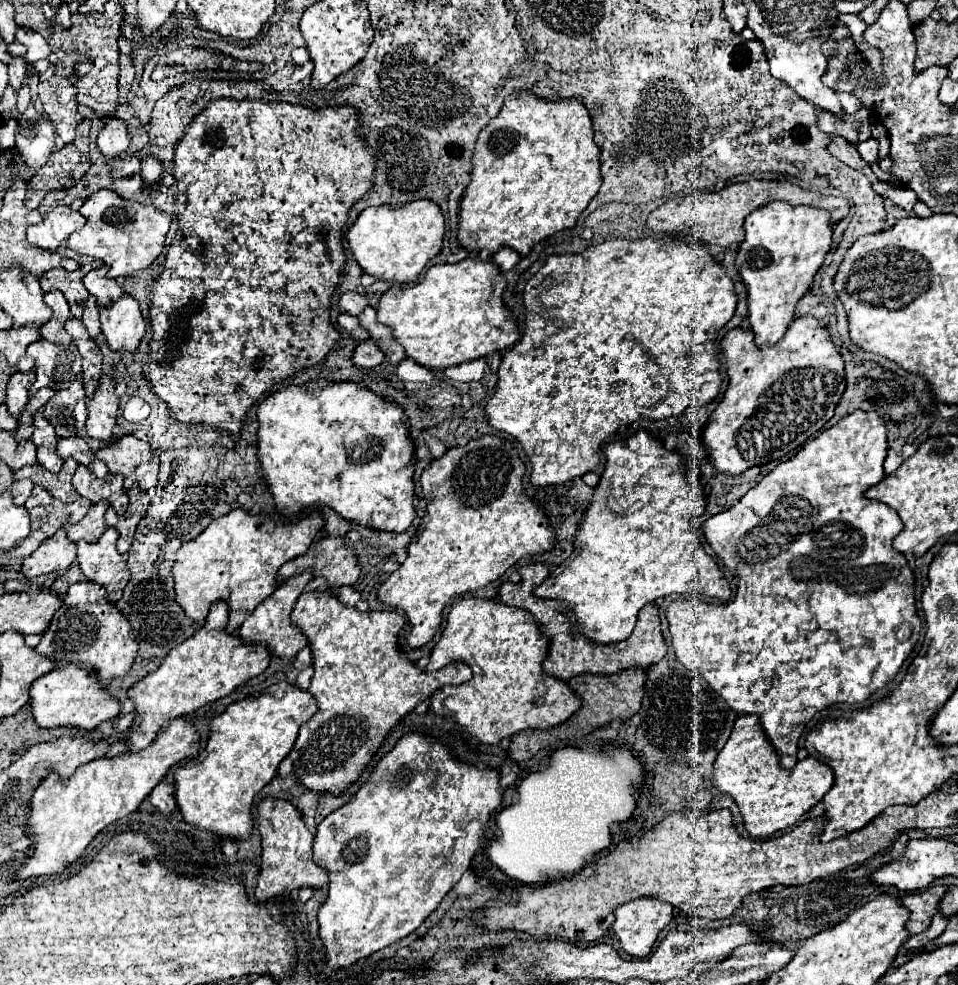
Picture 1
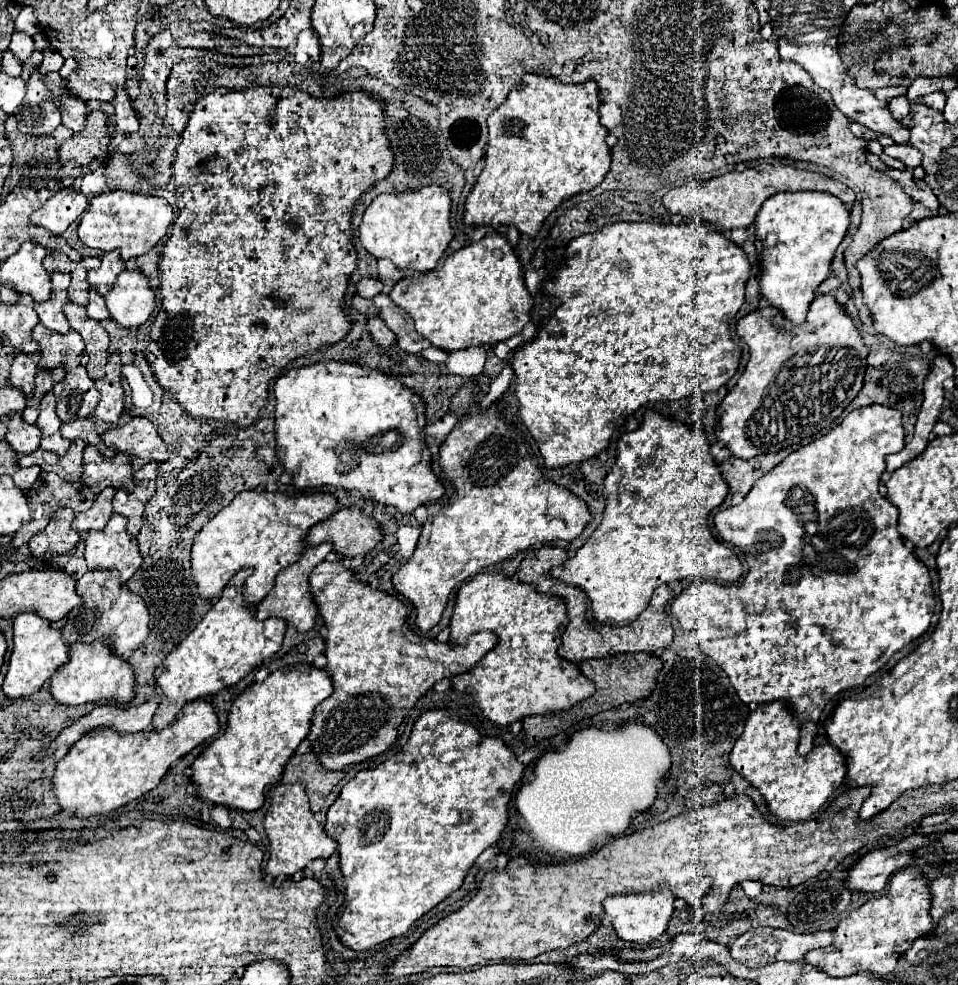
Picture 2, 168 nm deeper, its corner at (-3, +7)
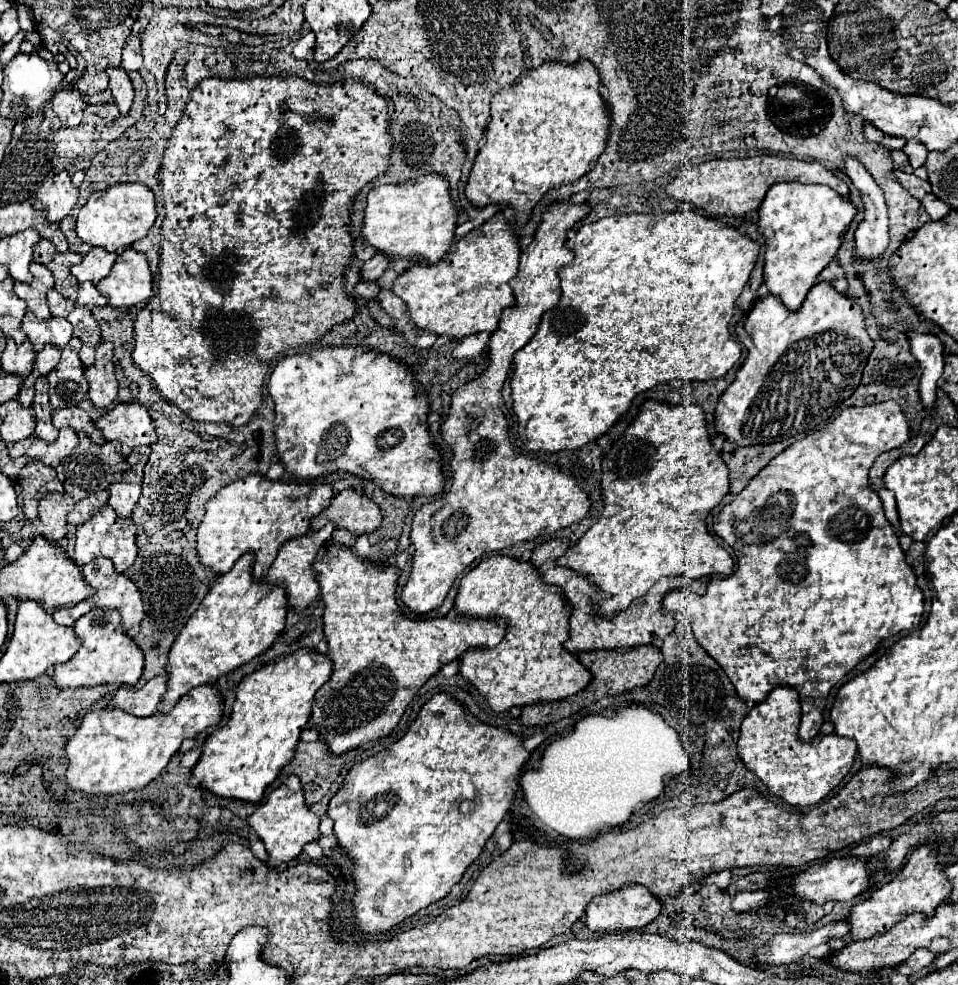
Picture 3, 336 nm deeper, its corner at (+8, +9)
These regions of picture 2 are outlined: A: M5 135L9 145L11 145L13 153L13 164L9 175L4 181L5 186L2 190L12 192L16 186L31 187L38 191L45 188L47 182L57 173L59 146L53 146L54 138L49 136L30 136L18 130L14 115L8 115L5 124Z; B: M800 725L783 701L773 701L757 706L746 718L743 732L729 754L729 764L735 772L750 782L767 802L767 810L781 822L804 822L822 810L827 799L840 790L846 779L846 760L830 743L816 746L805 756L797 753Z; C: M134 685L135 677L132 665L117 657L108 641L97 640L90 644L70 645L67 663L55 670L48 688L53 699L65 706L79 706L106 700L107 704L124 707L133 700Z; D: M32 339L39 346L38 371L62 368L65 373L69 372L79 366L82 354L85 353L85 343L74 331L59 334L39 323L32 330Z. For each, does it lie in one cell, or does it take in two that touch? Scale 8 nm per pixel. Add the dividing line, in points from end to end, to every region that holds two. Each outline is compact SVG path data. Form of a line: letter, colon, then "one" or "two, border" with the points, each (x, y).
A: one
B: one
C: one
D: one

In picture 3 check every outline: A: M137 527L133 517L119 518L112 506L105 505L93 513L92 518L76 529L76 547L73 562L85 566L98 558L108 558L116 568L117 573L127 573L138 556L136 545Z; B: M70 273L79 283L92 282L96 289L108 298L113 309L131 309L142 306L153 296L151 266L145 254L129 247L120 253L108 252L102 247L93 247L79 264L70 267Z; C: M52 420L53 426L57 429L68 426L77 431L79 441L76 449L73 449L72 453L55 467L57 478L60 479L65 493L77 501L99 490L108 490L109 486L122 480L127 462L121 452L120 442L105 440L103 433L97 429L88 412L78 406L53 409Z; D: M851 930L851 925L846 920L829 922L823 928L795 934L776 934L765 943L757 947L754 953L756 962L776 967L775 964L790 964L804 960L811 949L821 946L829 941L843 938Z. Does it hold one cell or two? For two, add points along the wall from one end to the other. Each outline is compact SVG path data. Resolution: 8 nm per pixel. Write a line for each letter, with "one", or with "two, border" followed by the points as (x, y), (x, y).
A: one
B: two, border (118, 253), (109, 271), (97, 285)
C: two, border (77, 431), (82, 430), (93, 441), (98, 443), (107, 441)
D: one

